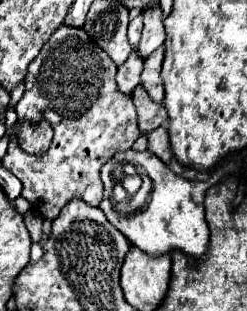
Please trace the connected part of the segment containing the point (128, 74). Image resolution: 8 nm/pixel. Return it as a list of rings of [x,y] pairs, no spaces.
[[[133,51],[117,71],[117,89],[125,95],[131,95],[135,85],[141,83],[141,71],[143,71],[143,59]]]

